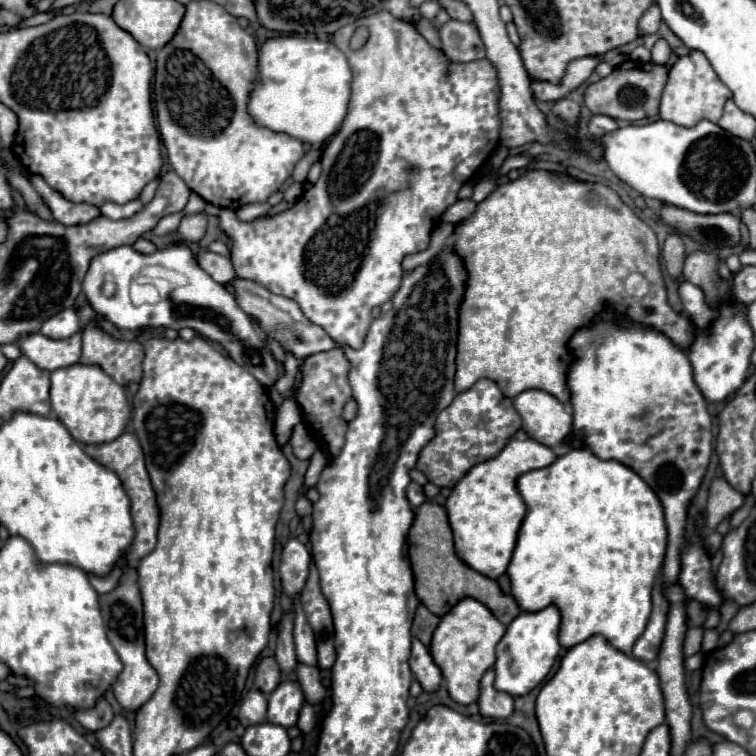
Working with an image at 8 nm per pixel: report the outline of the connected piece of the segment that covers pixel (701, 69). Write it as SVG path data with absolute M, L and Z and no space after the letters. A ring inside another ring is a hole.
M691 50L687 56L679 56L679 60L669 70L669 80L661 96L659 116L679 126L693 126L703 118L711 122L719 122L719 118L723 116L723 106L729 98L733 98L731 90L717 78L705 54L699 50Z

